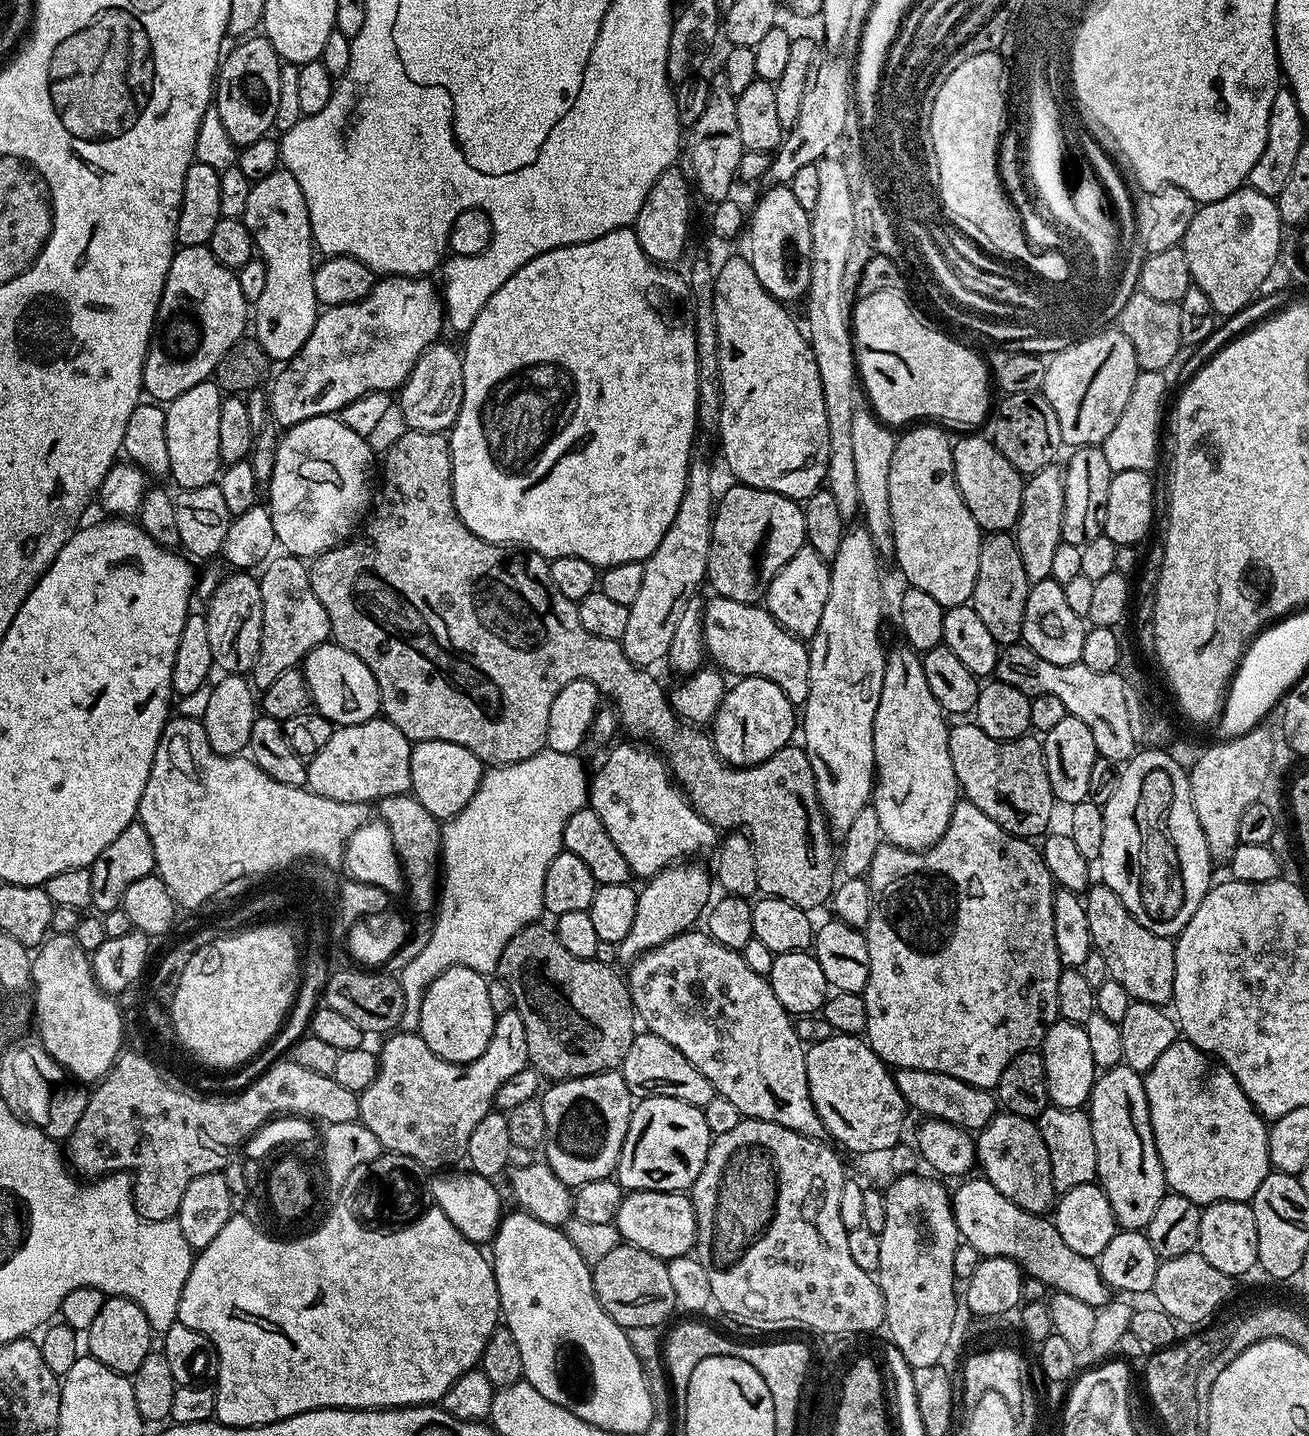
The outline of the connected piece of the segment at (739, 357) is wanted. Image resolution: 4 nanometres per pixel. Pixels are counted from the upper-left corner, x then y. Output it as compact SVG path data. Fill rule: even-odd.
M743 255L732 256L714 275L714 318L718 330L718 366L720 367L720 381L722 382L722 418L720 419L720 448L724 451L724 460L730 471L736 475L735 479L741 484L748 484L751 488L761 488L777 492L790 499L803 502L810 494L817 492L826 481L826 466L830 458L830 430L826 430L826 398L822 398L822 378L818 378L818 362L814 362L812 347L808 345L807 335L796 325L796 320L787 312L785 305L776 300L758 282L758 274L754 274L754 266Z

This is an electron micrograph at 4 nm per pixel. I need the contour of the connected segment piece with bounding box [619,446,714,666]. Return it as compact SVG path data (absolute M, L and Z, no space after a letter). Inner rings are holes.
M696 446L692 449L692 457L688 463L686 490L682 494L678 514L674 514L674 522L670 522L670 530L666 530L662 542L658 542L658 550L654 550L654 554L650 554L647 560L643 561L642 587L638 598L634 598L634 602L628 605L630 619L626 625L626 634L622 634L619 642L624 648L626 658L641 666L652 666L648 664L656 664L659 660L661 663L667 657L674 629L678 627L678 618L682 618L682 610L686 610L686 602L690 602L690 598L701 591L700 583L703 585L708 575L714 496L712 500L712 464L708 461L707 450L700 447Z

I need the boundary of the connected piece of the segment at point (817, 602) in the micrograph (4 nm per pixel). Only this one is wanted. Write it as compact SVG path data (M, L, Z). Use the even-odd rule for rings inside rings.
M807 546L800 548L782 570L770 582L764 593L763 607L768 609L777 622L801 638L811 638L822 622L822 610L826 610L826 598L830 594L830 564L821 558L814 549Z

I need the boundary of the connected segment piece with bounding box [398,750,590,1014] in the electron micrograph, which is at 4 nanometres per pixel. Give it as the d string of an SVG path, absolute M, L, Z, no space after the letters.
M545 750L534 754L534 758L526 758L517 764L489 767L480 780L479 790L470 798L470 802L466 802L466 806L462 806L459 814L453 816L443 825L440 834L442 887L438 892L440 913L437 914L436 921L432 924L432 933L427 933L424 944L418 950L418 955L410 958L410 962L406 962L406 966L402 966L402 970L398 974L404 995L404 1007L409 1013L419 1013L424 991L430 986L430 982L434 982L434 978L438 978L438 974L442 974L448 968L466 966L475 972L495 973L498 962L502 958L502 950L506 950L506 942L510 942L510 938L514 938L514 934L518 934L526 925L537 923L545 915L542 886L546 886L546 870L550 866L550 862L554 862L554 858L563 849L564 831L566 830L566 822L570 822L570 814L578 814L578 810L582 810L590 800L590 772L584 769L584 764L578 757L579 755L570 752Z

